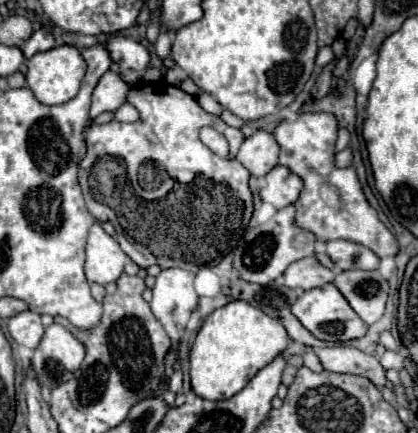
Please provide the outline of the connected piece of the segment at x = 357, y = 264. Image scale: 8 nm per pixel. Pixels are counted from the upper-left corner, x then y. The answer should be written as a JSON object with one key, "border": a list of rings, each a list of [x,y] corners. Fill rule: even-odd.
{"border":[[[328,241],[326,253],[334,261],[336,269],[378,269],[378,257],[368,247],[354,241]]]}

